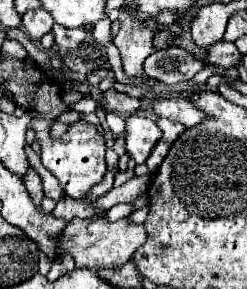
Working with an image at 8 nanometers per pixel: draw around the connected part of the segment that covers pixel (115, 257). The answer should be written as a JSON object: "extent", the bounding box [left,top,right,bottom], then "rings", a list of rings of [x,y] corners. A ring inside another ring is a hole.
{"extent":[58,218,146,270],"rings":[[[72,218],[66,222],[64,232],[58,236],[58,256],[70,254],[78,268],[90,268],[90,270],[106,270],[106,268],[118,268],[126,264],[134,250],[146,242],[146,230],[142,224],[130,224],[126,218],[118,222],[106,222],[104,218],[98,218],[94,222]]]}

